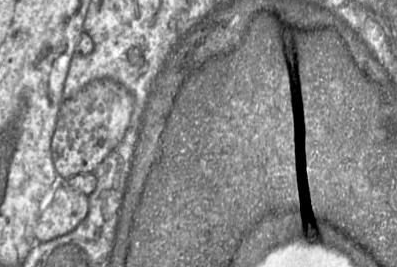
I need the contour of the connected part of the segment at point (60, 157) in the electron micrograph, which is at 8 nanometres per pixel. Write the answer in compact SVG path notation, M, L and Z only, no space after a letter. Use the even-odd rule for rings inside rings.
M108 78L93 80L72 98L64 100L52 137L52 156L58 175L68 179L78 173L93 172L123 139L133 108L132 94Z

